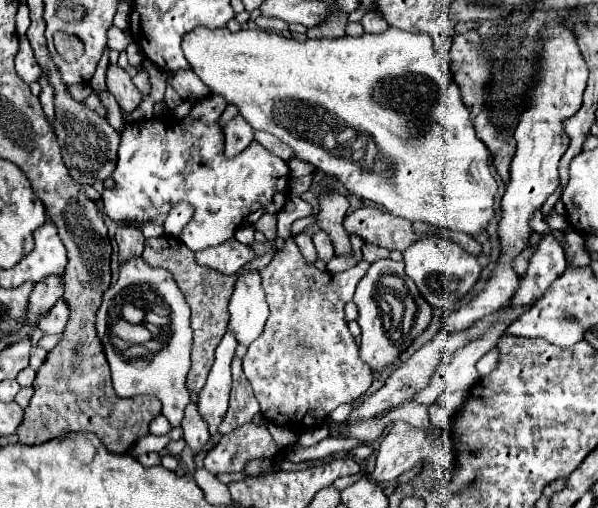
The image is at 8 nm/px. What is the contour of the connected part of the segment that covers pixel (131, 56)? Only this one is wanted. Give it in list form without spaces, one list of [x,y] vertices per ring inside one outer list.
[[[134,41],[127,47],[126,52],[128,56],[128,64],[133,67],[142,64],[145,59],[144,53],[142,53],[142,50],[136,43],[134,43]]]

